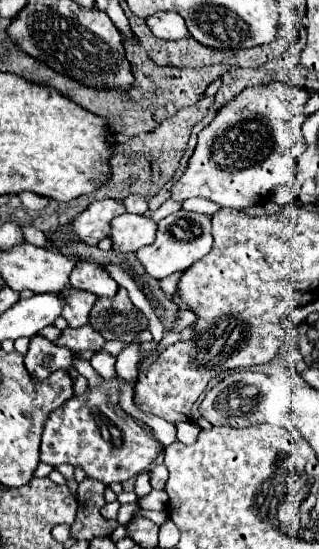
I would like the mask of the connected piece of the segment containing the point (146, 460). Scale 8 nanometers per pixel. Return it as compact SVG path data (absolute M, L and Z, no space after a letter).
M118 377L106 381L96 393L100 401L94 401L94 395L72 397L60 409L50 413L40 445L42 463L52 467L68 463L82 469L90 479L98 479L106 485L116 481L124 483L150 467L160 453L158 443L122 413L118 405L118 383Z

